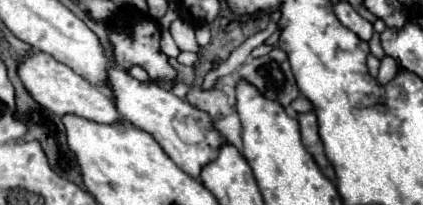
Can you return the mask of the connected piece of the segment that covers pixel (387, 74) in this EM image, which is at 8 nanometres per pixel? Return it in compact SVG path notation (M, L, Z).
M385 55L385 57L381 59L381 67L379 67L377 81L379 81L381 85L385 85L385 83L389 83L389 81L391 81L391 79L397 75L397 71L399 71L399 67L397 67L397 61L395 61L393 57Z

